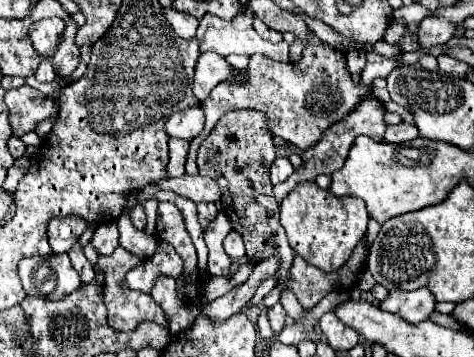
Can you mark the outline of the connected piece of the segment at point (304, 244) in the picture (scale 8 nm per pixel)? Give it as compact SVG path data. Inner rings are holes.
M314 180L298 184L280 204L280 222L286 230L288 242L298 256L322 268L334 272L346 264L356 244L366 234L368 212L364 200L338 198L330 190L322 190Z

